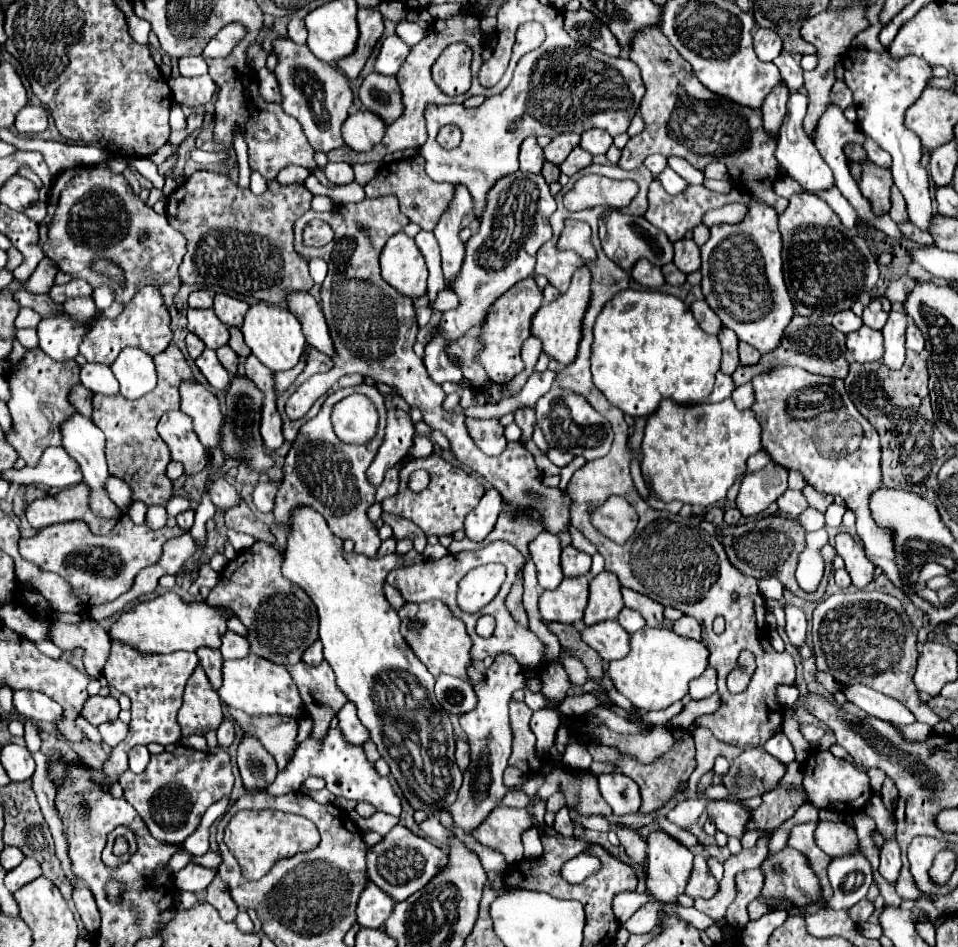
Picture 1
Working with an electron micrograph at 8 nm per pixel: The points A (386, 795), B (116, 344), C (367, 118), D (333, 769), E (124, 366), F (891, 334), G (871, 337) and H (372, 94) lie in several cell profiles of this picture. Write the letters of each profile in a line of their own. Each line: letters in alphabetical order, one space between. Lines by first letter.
A D
B
C
E
F
G
H

